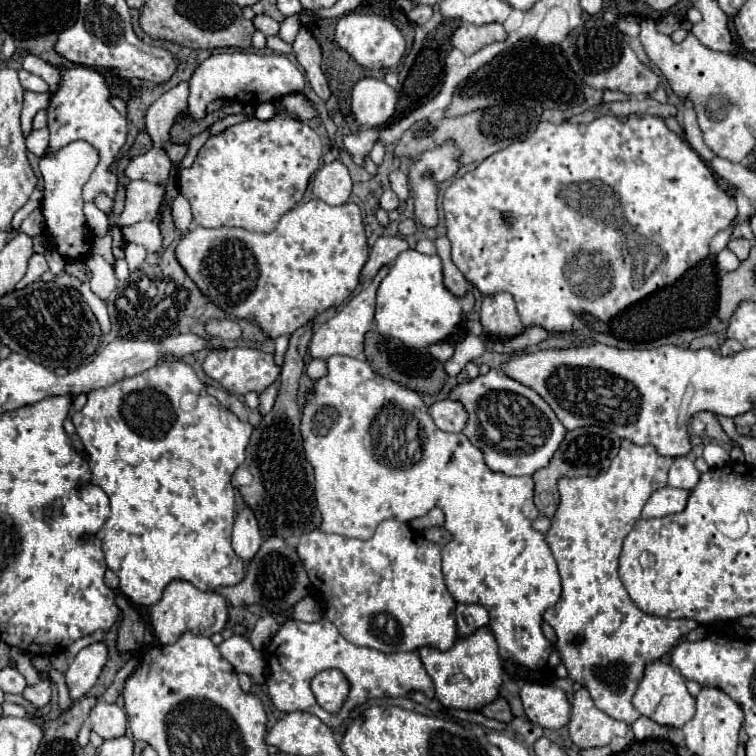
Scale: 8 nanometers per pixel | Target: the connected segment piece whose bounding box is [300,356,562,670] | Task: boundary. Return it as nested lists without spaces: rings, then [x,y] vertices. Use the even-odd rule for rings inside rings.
[[[330,356],[328,358],[328,376],[320,378],[314,386],[314,392],[306,396],[308,404],[304,408],[304,414],[302,414],[302,424],[300,424],[300,430],[302,430],[302,446],[304,446],[304,452],[306,452],[306,460],[312,464],[314,468],[314,492],[316,492],[316,502],[318,502],[318,510],[322,514],[322,524],[320,524],[320,530],[322,532],[328,532],[328,534],[340,534],[340,536],[346,536],[346,538],[360,538],[360,540],[368,540],[376,526],[382,522],[382,520],[398,520],[398,522],[410,522],[414,518],[420,518],[422,512],[430,512],[432,508],[440,508],[446,516],[446,522],[444,522],[444,528],[452,534],[452,542],[448,542],[444,546],[444,552],[442,552],[442,572],[444,572],[444,582],[446,582],[446,588],[448,592],[456,598],[456,602],[462,602],[462,604],[480,604],[488,610],[490,614],[490,628],[496,636],[496,642],[498,642],[498,648],[500,648],[500,656],[502,658],[508,658],[508,660],[514,660],[526,668],[542,668],[546,662],[548,662],[548,656],[552,652],[552,642],[544,638],[542,634],[542,614],[548,606],[554,606],[562,594],[562,584],[560,584],[560,574],[558,574],[558,568],[556,568],[556,562],[554,562],[554,556],[544,540],[544,534],[536,532],[532,528],[532,520],[538,518],[538,508],[534,506],[534,480],[530,476],[504,476],[504,474],[494,474],[488,470],[488,466],[484,464],[482,460],[482,452],[470,444],[470,440],[464,436],[464,434],[448,434],[448,432],[442,432],[434,426],[432,418],[428,416],[426,412],[426,404],[420,400],[420,396],[410,390],[410,388],[404,388],[388,378],[382,378],[378,376],[368,362],[362,362],[362,360],[354,360],[350,356]],[[410,422],[418,422],[418,438],[420,438],[420,460],[416,458],[416,452],[412,454],[412,458],[408,458],[408,442],[406,442],[406,432],[410,428]]]

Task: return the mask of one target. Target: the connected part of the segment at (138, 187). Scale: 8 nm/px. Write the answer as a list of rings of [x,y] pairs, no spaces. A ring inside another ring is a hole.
[[[132,180],[126,188],[124,212],[118,218],[118,226],[130,226],[142,220],[150,220],[160,224],[164,218],[160,214],[160,206],[166,198],[164,184],[152,184],[146,180]]]

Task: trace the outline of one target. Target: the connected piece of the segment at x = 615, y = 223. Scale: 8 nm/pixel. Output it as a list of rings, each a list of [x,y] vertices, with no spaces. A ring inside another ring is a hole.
[[[600,116],[592,120],[590,124],[552,124],[552,122],[540,122],[536,132],[522,140],[514,142],[508,148],[488,156],[482,164],[478,164],[476,170],[464,174],[456,182],[450,184],[450,188],[444,194],[444,216],[446,216],[446,228],[448,228],[448,240],[452,246],[452,262],[456,268],[466,276],[470,284],[474,284],[482,294],[496,294],[496,292],[510,292],[516,300],[518,314],[522,318],[524,326],[538,324],[550,332],[568,332],[572,330],[574,316],[588,312],[594,314],[600,320],[610,320],[626,306],[634,304],[636,300],[648,296],[650,292],[672,284],[678,280],[688,268],[692,268],[696,262],[704,260],[708,256],[708,244],[710,240],[724,228],[730,226],[730,222],[738,216],[736,200],[728,192],[724,192],[714,172],[708,168],[708,164],[686,144],[682,136],[672,132],[664,118],[660,116],[628,116],[626,122],[616,116]],[[502,214],[512,216],[512,226],[502,220]]]

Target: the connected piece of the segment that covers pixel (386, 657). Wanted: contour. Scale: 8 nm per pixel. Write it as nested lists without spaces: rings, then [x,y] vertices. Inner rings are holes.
[[[286,620],[280,624],[278,632],[266,646],[266,658],[270,660],[270,678],[266,682],[268,686],[268,696],[272,704],[280,712],[312,712],[316,714],[324,724],[330,728],[336,728],[342,724],[350,710],[358,704],[362,704],[368,698],[382,698],[382,696],[406,696],[410,690],[420,690],[428,698],[434,696],[432,692],[432,680],[426,674],[420,656],[416,652],[392,652],[384,654],[374,648],[364,648],[356,646],[352,642],[346,642],[336,626],[330,620],[320,620],[314,624],[300,622],[300,620]],[[326,668],[338,668],[350,682],[350,692],[348,698],[342,706],[340,712],[328,714],[316,704],[316,698],[310,690],[310,680],[314,674],[326,670]]]

